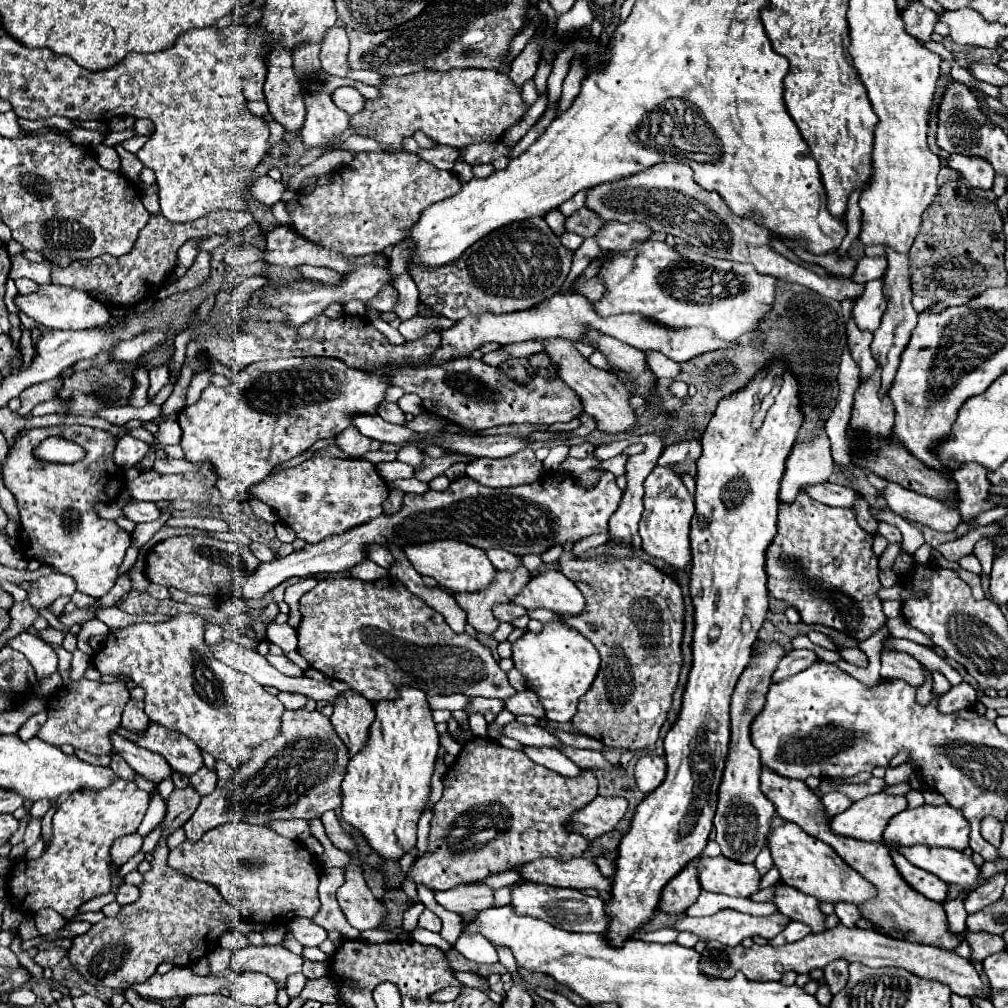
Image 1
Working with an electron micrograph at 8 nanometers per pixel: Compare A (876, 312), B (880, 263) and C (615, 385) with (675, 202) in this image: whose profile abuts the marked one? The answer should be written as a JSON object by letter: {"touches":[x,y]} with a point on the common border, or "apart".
{"A":{"touches":[862,292]},"B":{"touches":[857,282]},"C":"apart"}

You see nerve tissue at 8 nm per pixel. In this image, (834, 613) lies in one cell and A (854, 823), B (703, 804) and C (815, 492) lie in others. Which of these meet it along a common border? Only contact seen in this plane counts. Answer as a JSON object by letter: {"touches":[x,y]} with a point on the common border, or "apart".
{"A":"apart","B":{"touches":[767,549]},"C":{"touches":[823,503]}}

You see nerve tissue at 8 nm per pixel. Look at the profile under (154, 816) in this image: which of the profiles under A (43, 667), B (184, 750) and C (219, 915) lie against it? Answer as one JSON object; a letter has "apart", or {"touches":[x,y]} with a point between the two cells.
{"A":"apart","B":"apart","C":{"touches":[165,810]}}

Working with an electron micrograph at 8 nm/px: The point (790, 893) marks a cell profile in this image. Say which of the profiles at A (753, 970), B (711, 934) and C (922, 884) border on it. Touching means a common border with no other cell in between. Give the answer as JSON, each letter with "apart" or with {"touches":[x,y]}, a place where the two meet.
{"A":{"touches":[818,932]},"B":{"touches":[784,914]},"C":"apart"}

